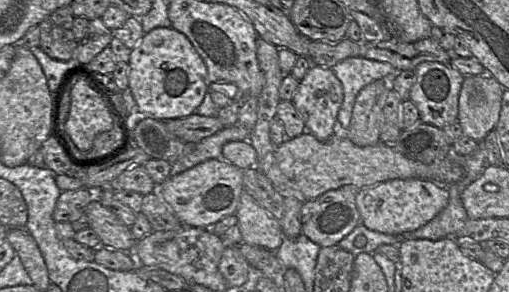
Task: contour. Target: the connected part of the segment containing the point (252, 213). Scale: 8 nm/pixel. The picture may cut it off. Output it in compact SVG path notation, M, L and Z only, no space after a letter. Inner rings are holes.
M245 190L241 193L235 212L242 243L277 250L282 244L284 234L281 223L260 206Z

